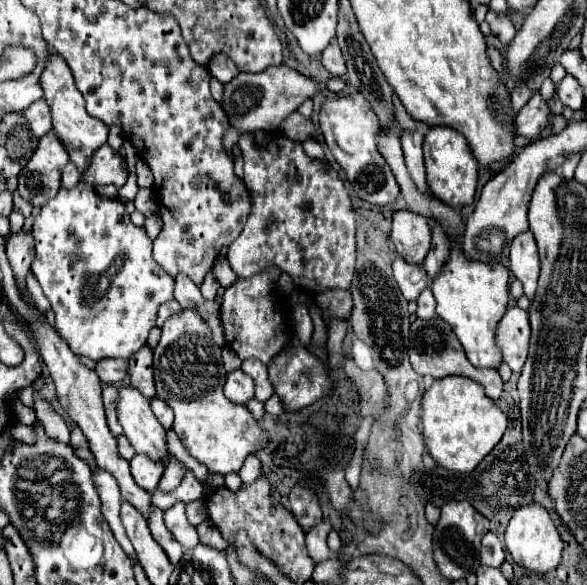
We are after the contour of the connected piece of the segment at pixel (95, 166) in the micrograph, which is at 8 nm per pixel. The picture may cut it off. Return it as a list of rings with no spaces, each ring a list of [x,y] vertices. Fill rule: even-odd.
[[[104,144],[98,148],[98,152],[92,158],[90,168],[82,176],[82,182],[90,184],[92,188],[106,186],[106,184],[118,184],[118,188],[126,182],[126,162],[124,158],[110,148],[110,144]]]

